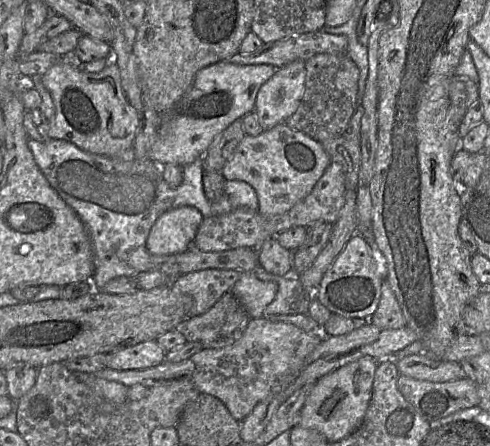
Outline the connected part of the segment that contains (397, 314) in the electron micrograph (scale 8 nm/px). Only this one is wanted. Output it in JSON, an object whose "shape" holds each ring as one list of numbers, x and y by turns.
{"shape":[[387,279,383,280,378,307,368,322,381,330,398,329,405,326,401,307]]}

